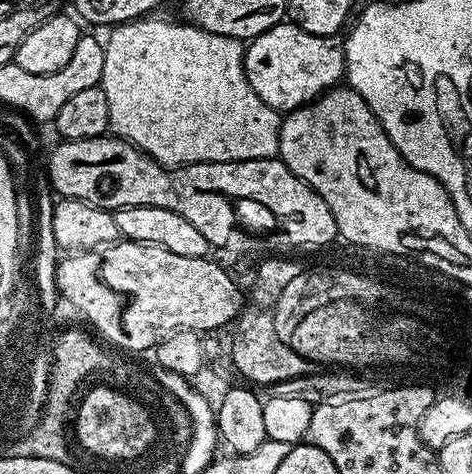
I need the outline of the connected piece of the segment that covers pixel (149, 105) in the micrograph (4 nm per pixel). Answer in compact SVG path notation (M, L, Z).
M153 18L116 25L110 31L113 33L109 40L104 41L103 78L99 86L107 94L112 135L128 140L166 166L203 160L274 158L269 153L269 132L261 132L261 140L253 140L253 148L245 148L245 116L261 116L261 108L253 108L255 90L247 82L245 44L230 36L211 34L180 19L149 19Z

